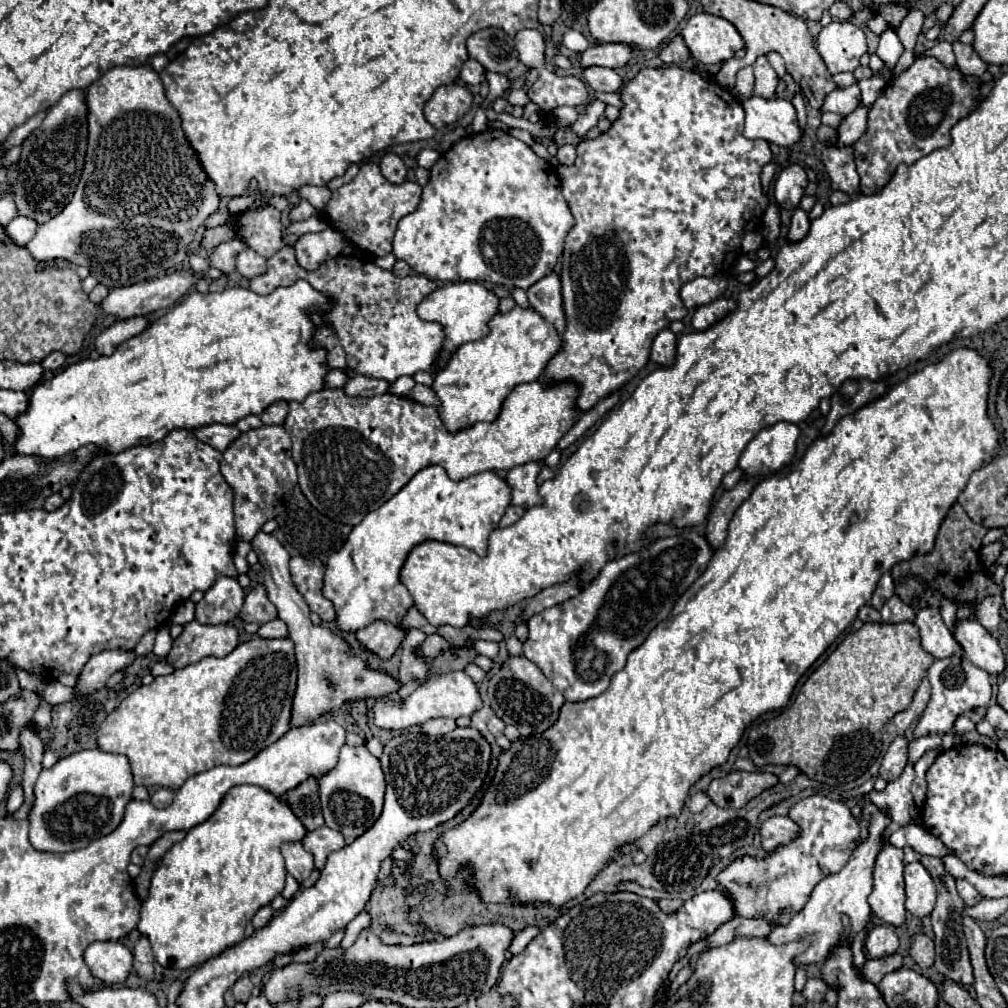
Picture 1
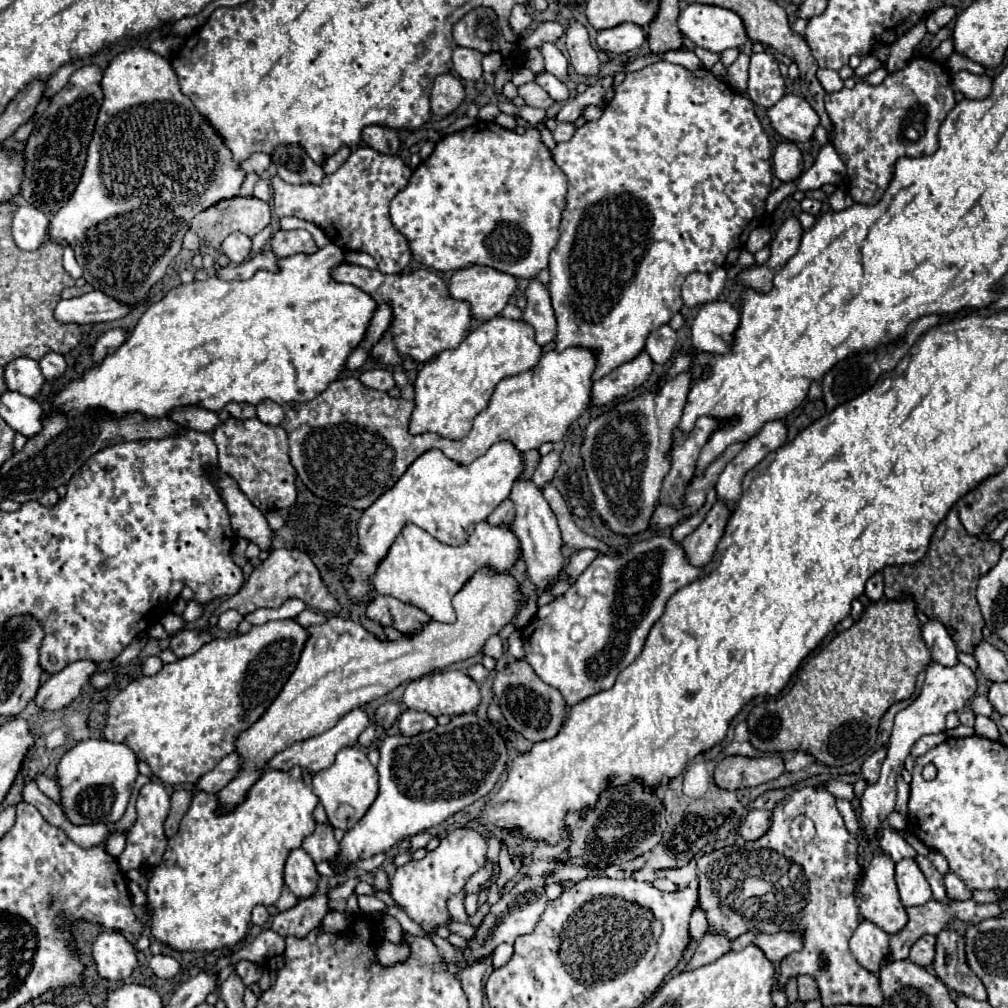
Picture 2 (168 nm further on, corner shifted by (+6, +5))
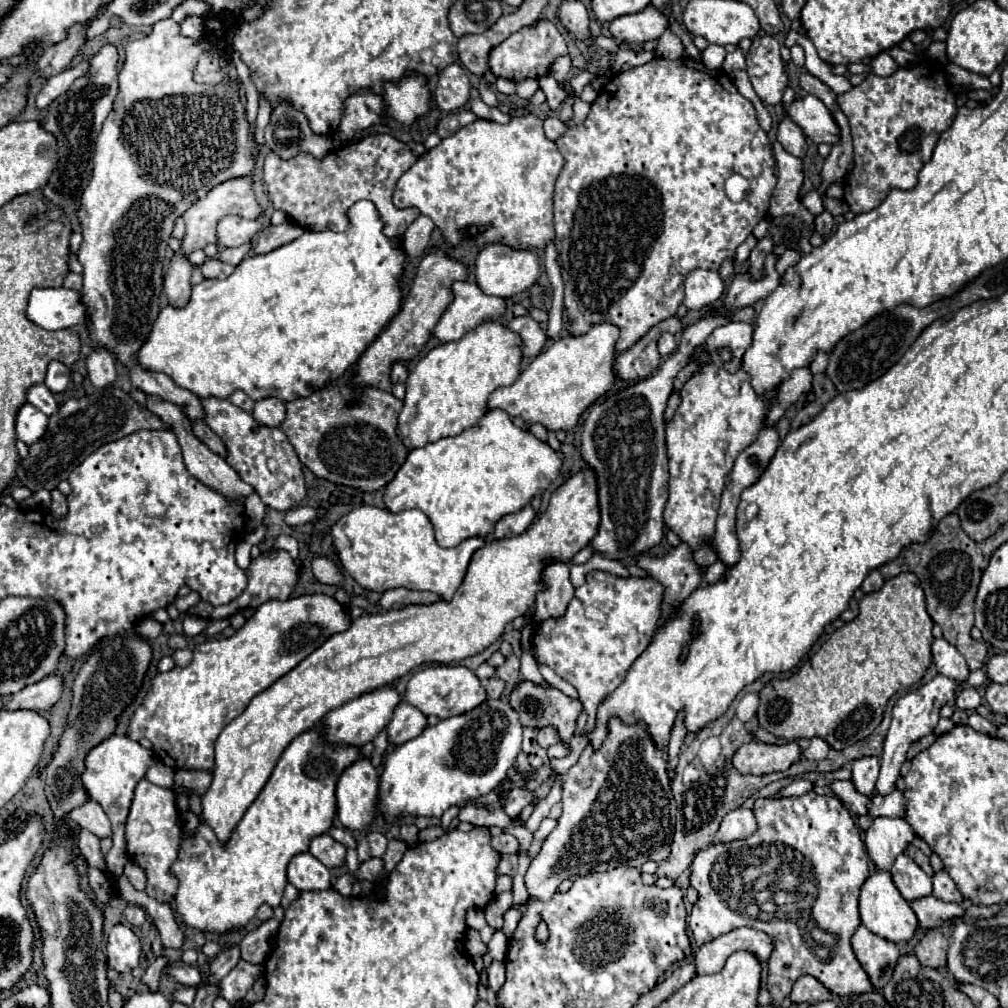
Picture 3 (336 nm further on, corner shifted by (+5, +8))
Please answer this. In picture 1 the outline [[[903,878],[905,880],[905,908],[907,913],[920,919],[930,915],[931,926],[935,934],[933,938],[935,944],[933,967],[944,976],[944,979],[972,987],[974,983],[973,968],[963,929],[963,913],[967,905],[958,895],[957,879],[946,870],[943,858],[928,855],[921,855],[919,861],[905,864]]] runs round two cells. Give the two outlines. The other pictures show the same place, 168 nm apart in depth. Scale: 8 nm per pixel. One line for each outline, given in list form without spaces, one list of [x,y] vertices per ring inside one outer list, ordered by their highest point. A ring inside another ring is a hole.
[[[921,855],[919,862],[930,873],[930,877],[932,877],[937,890],[936,903],[932,909],[932,913],[930,913],[931,926],[935,934],[933,938],[935,944],[935,962],[933,967],[936,968],[938,973],[944,976],[944,979],[952,980],[956,984],[972,987],[974,983],[973,968],[963,929],[963,913],[967,905],[960,898],[960,895],[958,895],[957,879],[946,870],[943,858]]]
[[[919,861],[904,865],[905,908],[908,914],[923,919],[932,913],[937,890],[930,873]]]

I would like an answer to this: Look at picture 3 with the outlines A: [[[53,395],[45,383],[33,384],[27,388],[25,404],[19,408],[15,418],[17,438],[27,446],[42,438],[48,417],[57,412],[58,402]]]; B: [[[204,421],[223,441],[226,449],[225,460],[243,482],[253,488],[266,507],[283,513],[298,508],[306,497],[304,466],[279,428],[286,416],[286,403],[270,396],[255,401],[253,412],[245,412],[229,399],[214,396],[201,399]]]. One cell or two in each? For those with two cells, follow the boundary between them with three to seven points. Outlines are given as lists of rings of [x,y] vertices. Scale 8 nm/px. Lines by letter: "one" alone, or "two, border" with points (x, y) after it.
A: two, border (25, 401), (36, 406), (47, 417)
B: two, border (252, 413), (260, 423), (278, 427)

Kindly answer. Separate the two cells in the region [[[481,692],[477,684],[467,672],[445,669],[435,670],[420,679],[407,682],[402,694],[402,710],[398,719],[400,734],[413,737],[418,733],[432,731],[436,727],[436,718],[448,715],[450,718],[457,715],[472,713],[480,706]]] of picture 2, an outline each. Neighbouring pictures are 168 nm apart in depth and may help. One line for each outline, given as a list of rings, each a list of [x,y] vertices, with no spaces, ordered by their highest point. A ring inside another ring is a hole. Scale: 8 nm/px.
[[[445,669],[435,670],[420,679],[407,682],[402,694],[402,705],[407,709],[427,712],[438,718],[440,715],[448,715],[450,718],[457,715],[472,713],[480,706],[481,692],[477,684],[467,672]]]
[[[402,707],[401,715],[398,719],[398,729],[400,734],[413,737],[418,733],[432,731],[436,727],[436,718],[427,712],[415,711]]]

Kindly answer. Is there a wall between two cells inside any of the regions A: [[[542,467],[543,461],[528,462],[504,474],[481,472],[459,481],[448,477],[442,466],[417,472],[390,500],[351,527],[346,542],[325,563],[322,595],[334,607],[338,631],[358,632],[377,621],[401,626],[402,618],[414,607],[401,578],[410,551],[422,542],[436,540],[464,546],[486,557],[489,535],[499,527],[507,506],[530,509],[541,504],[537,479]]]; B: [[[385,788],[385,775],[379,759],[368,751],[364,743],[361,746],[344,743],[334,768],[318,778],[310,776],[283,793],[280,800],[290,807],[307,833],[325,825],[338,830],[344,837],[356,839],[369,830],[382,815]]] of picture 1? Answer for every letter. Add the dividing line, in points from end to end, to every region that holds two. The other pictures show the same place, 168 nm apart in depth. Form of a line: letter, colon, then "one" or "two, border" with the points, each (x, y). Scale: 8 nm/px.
A: two, border (503, 474), (503, 480), (510, 490), (511, 504)
B: two, border (318, 778), (318, 797), (325, 824)

